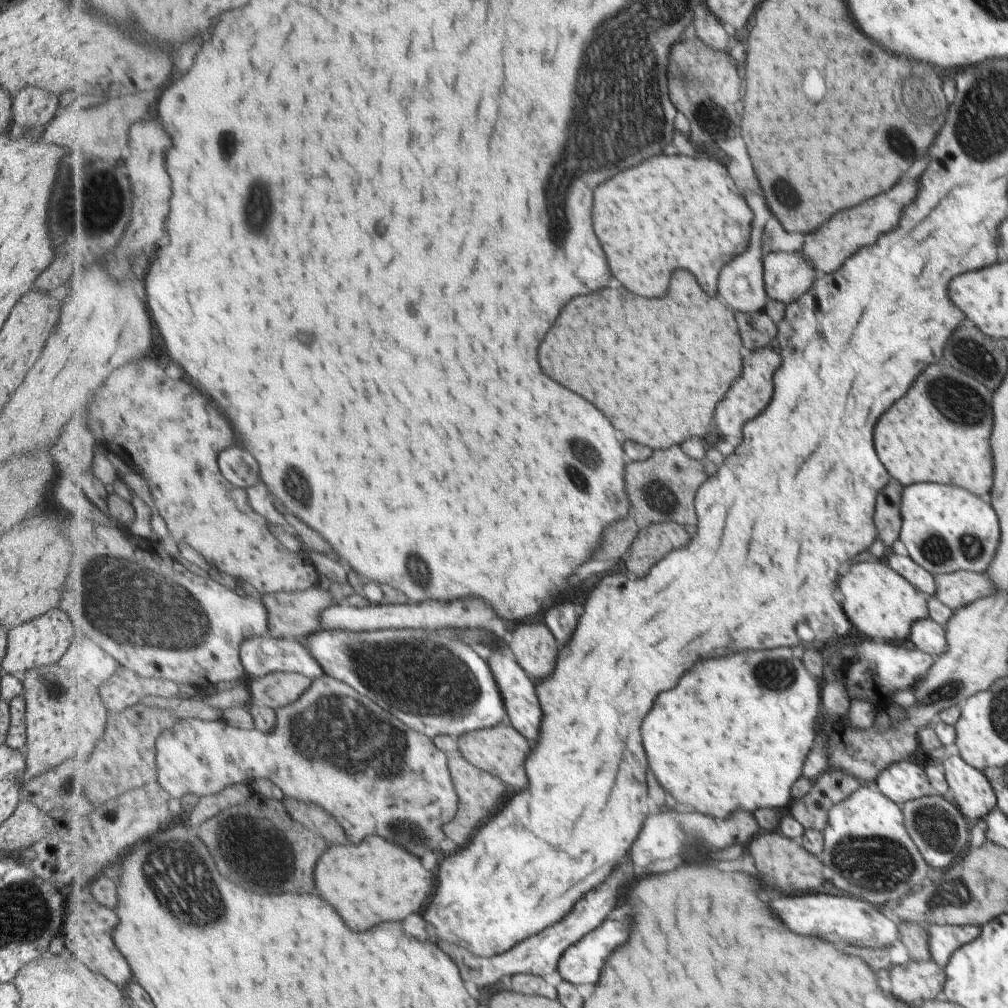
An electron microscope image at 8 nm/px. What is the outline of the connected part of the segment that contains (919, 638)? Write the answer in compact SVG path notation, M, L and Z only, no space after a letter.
M929 618L913 624L909 640L917 650L922 650L925 654L934 654L935 657L942 655L947 648L944 627Z

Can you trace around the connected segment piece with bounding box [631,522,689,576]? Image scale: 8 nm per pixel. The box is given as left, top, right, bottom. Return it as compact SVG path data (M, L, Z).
M657 522L649 528L645 527L631 547L633 554L631 568L635 566L637 576L645 576L653 564L657 564L669 552L683 548L687 544L689 544L687 530L675 522Z

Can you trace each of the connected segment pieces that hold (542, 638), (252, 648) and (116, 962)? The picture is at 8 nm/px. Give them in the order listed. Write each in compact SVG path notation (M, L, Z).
M545 622L521 623L509 636L510 654L535 682L547 678L559 656L559 644Z
M270 629L261 636L251 637L243 642L240 657L250 679L263 678L274 672L298 672L314 681L319 677L323 678L325 674L322 665L301 641L275 636Z
M71 895L64 905L58 940L62 950L75 961L75 964L81 964L81 959L84 959L85 966L88 966L89 970L104 974L111 982L117 983L124 989L125 984L131 982L133 972L112 937L119 922L120 916L115 908L105 906L84 895Z

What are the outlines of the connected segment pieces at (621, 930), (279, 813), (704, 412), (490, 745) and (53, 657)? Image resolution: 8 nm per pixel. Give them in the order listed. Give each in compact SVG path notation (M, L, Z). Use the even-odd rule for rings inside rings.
M609 918L603 926L593 930L593 934L587 934L561 957L558 971L562 980L577 986L597 984L611 952L627 942L629 932L631 918L627 918L625 924Z
M250 792L244 803L206 820L197 831L229 880L263 894L285 890L307 894L315 890L315 870L327 850L327 840L320 830L303 828L281 799L265 802L259 794Z
M677 270L677 274L673 274L671 292L661 300L641 298L627 288L605 288L601 292L575 298L573 302L569 302L557 326L553 326L553 330L541 344L541 366L557 382L565 384L569 390L577 390L577 394L589 398L589 402L593 402L599 410L605 410L605 414L613 418L613 426L617 426L617 430L621 430L635 442L647 444L656 450L668 449L669 446L681 444L693 436L701 438L711 430L717 405L742 372L739 356L742 340L739 340L737 334L735 310L729 310L730 307L723 299L719 302L719 298L713 298L713 306L709 306L709 302L709 294L699 286L695 274L689 270ZM665 336L669 336L671 340L665 340ZM665 380L669 380L671 386L661 384Z
M503 722L491 728L462 734L458 738L459 752L468 759L470 763L482 768L485 772L499 776L507 786L515 790L525 790L529 784L527 772L525 772L525 758L531 750L529 740L519 732L510 722Z
M59 607L32 618L25 624L15 626L7 634L7 650L1 660L1 674L17 674L21 676L31 669L58 664L58 660L67 650L70 642L77 636L69 617Z

